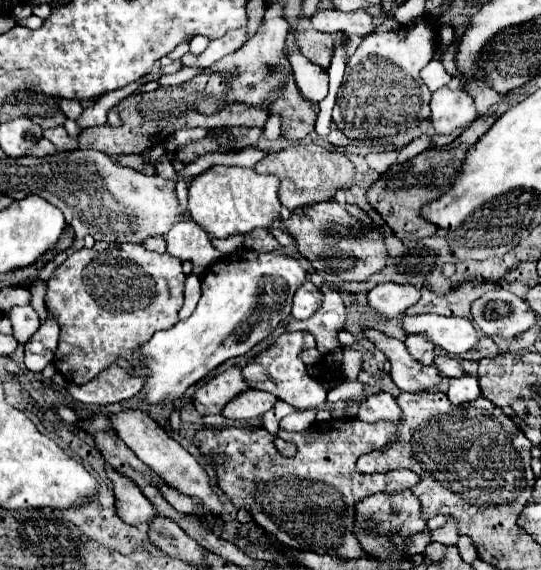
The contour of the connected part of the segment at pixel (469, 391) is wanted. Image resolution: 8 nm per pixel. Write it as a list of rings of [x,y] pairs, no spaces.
[[[465,374],[461,378],[451,378],[449,380],[449,390],[447,390],[447,396],[453,404],[465,404],[465,402],[473,402],[475,398],[481,396],[481,390],[479,390],[479,382],[477,378]]]

